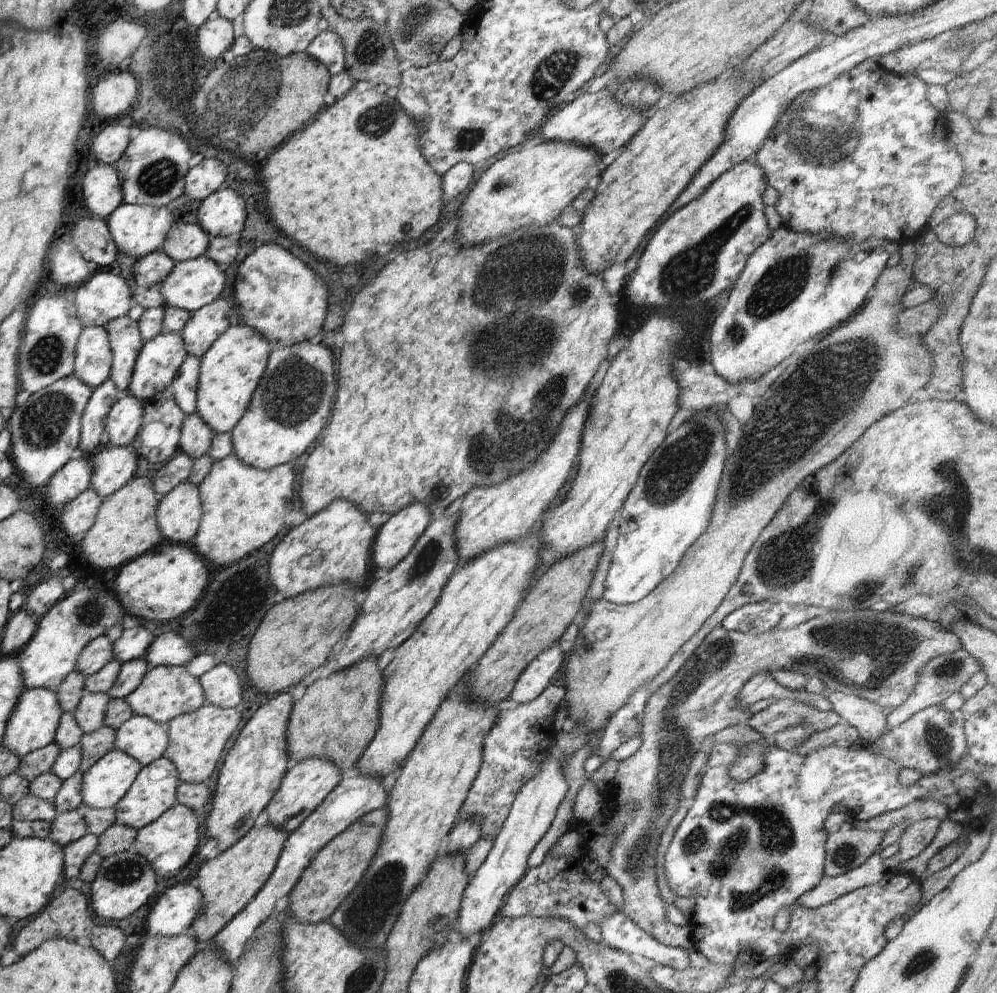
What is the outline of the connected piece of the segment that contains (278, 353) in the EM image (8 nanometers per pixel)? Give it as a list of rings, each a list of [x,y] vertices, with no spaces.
[[[314,340],[272,350],[246,414],[230,433],[233,453],[248,466],[260,470],[294,464],[318,440],[330,420],[330,406],[336,394],[336,378],[332,374],[330,348]]]

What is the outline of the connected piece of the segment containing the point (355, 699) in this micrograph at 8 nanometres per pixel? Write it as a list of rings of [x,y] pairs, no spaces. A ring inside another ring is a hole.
[[[366,657],[346,670],[310,684],[304,696],[293,704],[288,719],[286,734],[289,758],[299,762],[321,758],[334,763],[342,773],[355,766],[379,725],[383,672],[378,672],[377,659]]]

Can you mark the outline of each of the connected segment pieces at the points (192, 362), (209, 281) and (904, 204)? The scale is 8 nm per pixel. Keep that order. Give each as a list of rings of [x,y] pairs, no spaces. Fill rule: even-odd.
[[[189,354],[186,360],[180,365],[177,377],[170,384],[176,404],[187,415],[198,412],[197,386],[200,376],[200,363],[201,358]]]
[[[202,255],[189,261],[178,261],[173,271],[157,288],[163,298],[164,307],[172,307],[185,311],[195,311],[220,297],[226,284],[225,268]]]
[[[874,59],[862,61],[847,70],[842,76],[835,78],[825,87],[799,94],[788,105],[786,112],[781,116],[777,125],[770,131],[762,148],[752,158],[752,164],[758,165],[766,177],[768,186],[778,191],[778,200],[773,204],[776,212],[782,218],[782,227],[796,233],[819,235],[828,231],[843,243],[860,243],[868,237],[884,239],[895,243],[915,242],[920,234],[926,232],[929,218],[933,216],[934,209],[940,204],[942,198],[948,196],[959,184],[965,173],[965,166],[954,143],[949,139],[949,132],[945,124],[946,112],[936,110],[928,102],[927,88],[929,85],[918,74],[897,75],[890,72]]]

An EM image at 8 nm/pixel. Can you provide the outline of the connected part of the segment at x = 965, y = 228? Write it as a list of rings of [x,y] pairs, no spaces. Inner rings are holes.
[[[958,214],[950,215],[944,222],[931,228],[932,232],[949,247],[961,247],[973,241],[977,230],[977,221],[972,215]]]

